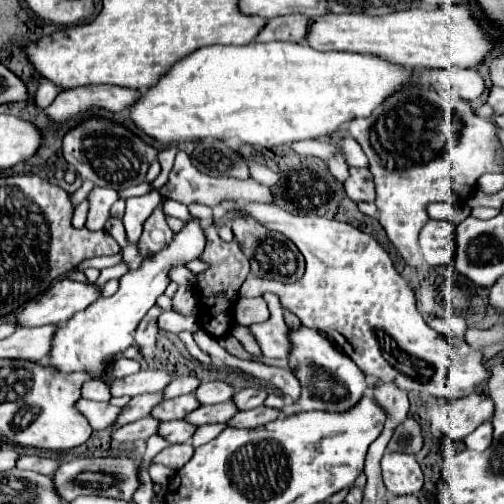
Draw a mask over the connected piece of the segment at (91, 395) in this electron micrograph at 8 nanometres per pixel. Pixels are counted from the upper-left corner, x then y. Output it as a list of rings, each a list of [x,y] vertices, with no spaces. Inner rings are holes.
[[[92,379],[84,383],[81,389],[81,396],[85,399],[100,402],[109,402],[112,397],[107,383],[102,379]]]

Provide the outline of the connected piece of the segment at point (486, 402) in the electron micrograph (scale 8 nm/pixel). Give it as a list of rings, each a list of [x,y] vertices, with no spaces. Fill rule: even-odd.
[[[468,395],[444,405],[436,405],[430,411],[430,423],[452,441],[462,441],[482,421],[492,417],[494,403],[488,395]]]

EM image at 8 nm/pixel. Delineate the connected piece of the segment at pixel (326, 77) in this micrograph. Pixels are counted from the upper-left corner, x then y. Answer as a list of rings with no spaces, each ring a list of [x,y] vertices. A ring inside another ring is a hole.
[[[248,43],[242,47],[234,45],[212,45],[202,47],[186,59],[180,59],[170,67],[162,79],[158,79],[156,87],[146,89],[134,107],[130,107],[130,121],[150,139],[160,145],[178,145],[178,143],[196,143],[204,139],[238,139],[242,143],[258,145],[258,147],[278,147],[288,145],[302,139],[318,139],[334,133],[342,123],[354,117],[370,115],[388,95],[396,93],[404,83],[420,81],[426,87],[442,89],[460,97],[464,101],[472,101],[482,95],[484,81],[472,69],[446,67],[438,71],[416,71],[386,63],[372,55],[356,55],[356,53],[338,53],[338,51],[316,51],[302,43]]]

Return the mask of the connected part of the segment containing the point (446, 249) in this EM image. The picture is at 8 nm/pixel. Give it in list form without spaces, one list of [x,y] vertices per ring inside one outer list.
[[[430,219],[420,231],[420,247],[428,265],[448,265],[452,263],[452,253],[456,245],[456,227],[448,221]]]

